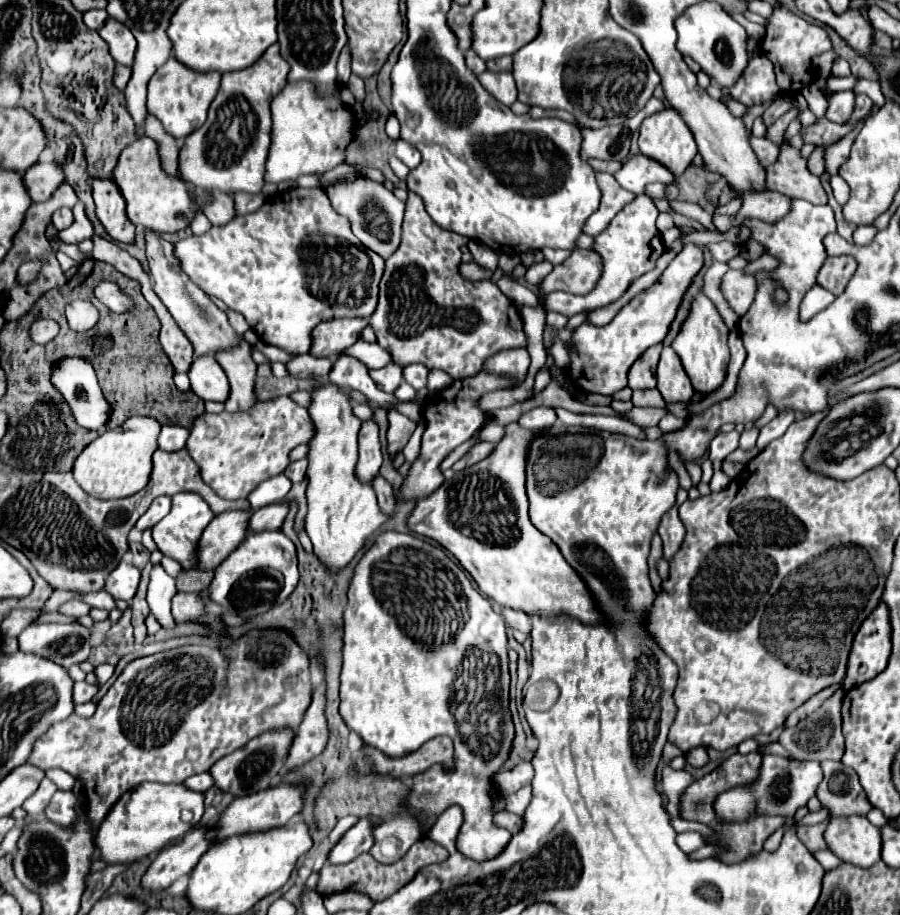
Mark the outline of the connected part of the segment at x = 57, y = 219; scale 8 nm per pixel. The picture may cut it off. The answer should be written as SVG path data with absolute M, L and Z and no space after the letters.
M62 208L62 210L58 210L58 212L52 216L52 222L54 222L54 226L56 226L58 230L68 228L68 226L72 224L72 220L74 220L74 216L72 216L72 210L70 210L70 208Z

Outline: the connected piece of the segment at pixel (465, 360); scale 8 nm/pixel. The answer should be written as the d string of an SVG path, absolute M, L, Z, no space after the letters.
M410 192L406 202L406 216L402 224L402 242L398 250L386 260L386 270L380 282L378 308L370 318L370 326L378 336L378 344L392 356L398 366L424 364L428 370L444 370L454 380L458 376L474 376L482 370L488 356L502 348L526 348L524 322L516 304L500 292L492 280L470 282L460 274L460 248L468 244L466 236L440 228L424 208L422 198Z

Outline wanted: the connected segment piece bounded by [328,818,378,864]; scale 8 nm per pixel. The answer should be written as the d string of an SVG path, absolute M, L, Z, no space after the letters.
M370 818L358 820L344 836L342 840L332 848L330 852L330 864L348 864L354 858L358 858L364 852L370 852L374 846L374 828L378 824L372 822Z

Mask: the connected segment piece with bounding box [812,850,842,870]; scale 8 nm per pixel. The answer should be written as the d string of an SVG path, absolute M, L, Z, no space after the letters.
M818 850L818 852L812 852L812 854L814 854L814 858L824 866L824 870L832 870L834 866L842 864L840 858L834 856L830 850Z

